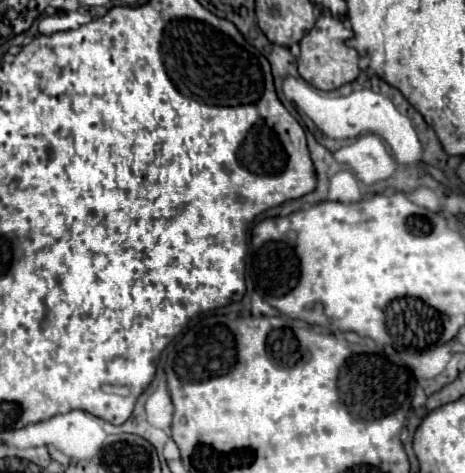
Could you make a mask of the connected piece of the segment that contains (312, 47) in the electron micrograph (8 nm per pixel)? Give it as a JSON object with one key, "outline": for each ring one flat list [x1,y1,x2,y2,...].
{"outline":[[320,16,316,26,300,40,300,56,298,56,298,74,318,90,336,90,348,82,354,82,358,68,358,52,346,46,346,40,352,38,352,30,344,28,344,24,332,16]]}

